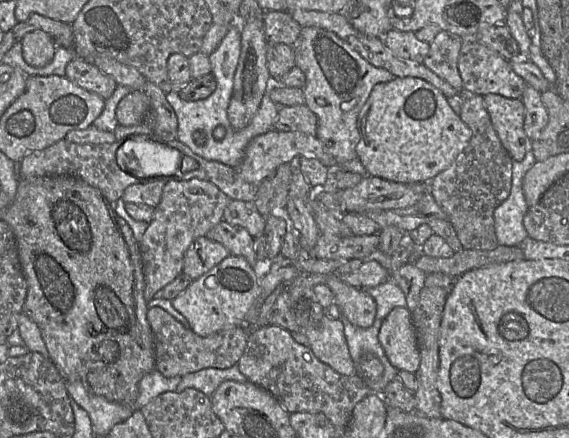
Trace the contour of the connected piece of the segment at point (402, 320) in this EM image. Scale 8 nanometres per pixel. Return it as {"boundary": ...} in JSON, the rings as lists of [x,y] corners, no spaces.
{"boundary":[[[395,307],[390,311],[381,324],[378,338],[393,367],[411,373],[418,370],[420,351],[412,312],[407,307]]]}

